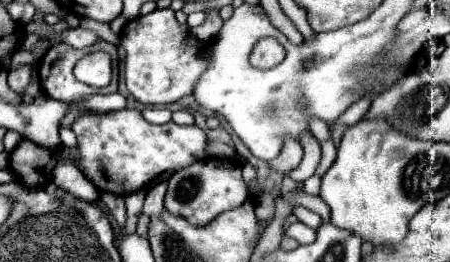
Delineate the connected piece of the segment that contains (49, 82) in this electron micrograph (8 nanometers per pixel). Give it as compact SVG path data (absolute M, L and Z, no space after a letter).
M97 41L91 47L83 49L73 49L65 43L55 43L41 59L39 63L39 79L41 79L41 89L59 101L71 102L79 101L87 96L87 93L115 93L117 91L117 73L111 85L103 89L93 89L87 87L85 83L79 83L73 75L73 65L77 59L81 59L85 53L91 51L107 51L111 57L117 57L117 47L107 43L107 41Z

